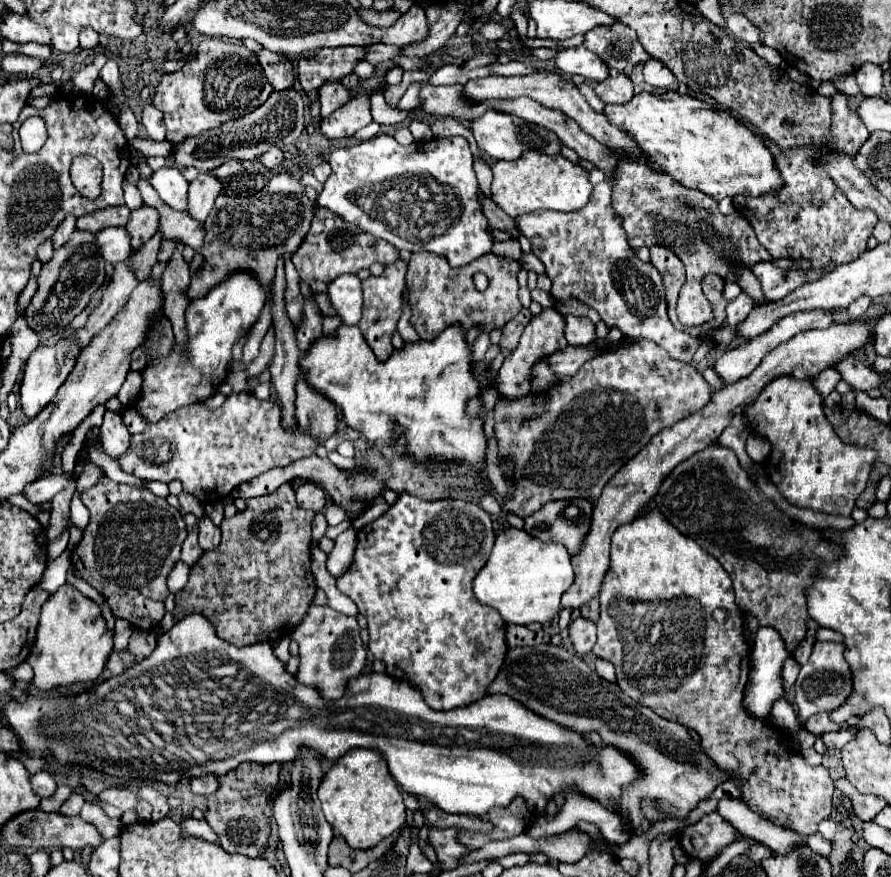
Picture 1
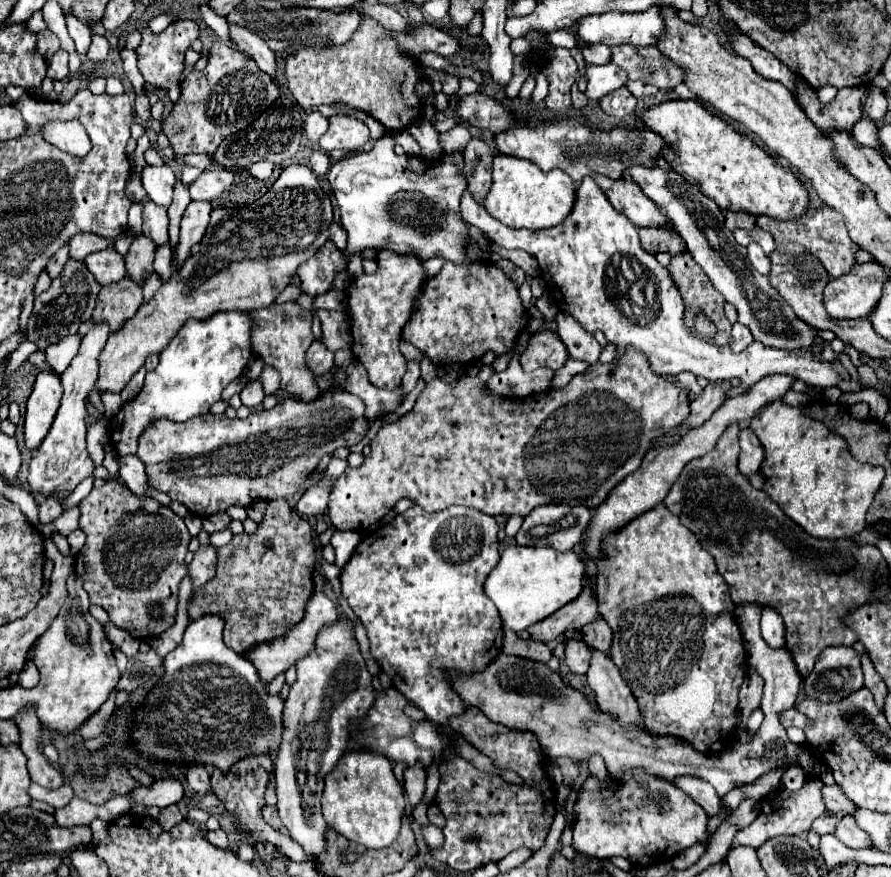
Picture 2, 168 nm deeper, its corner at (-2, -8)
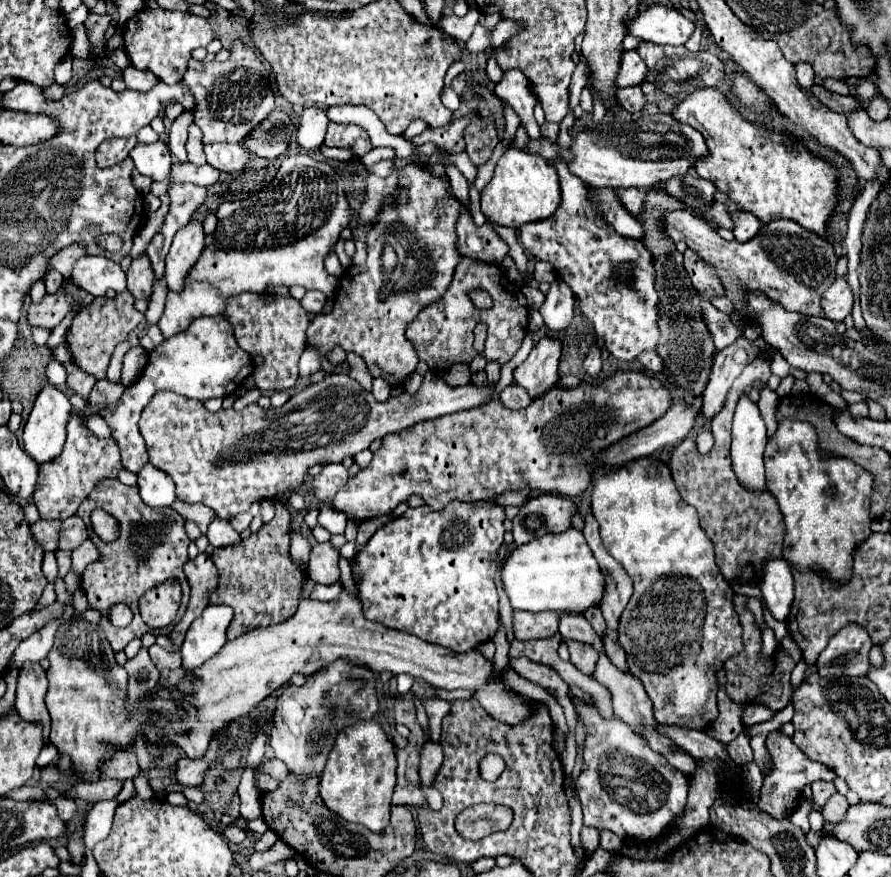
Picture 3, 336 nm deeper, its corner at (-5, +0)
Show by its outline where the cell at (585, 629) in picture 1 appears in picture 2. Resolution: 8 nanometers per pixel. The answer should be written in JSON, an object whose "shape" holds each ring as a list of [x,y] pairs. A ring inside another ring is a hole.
{"shape":[[[568,641],[566,643],[566,665],[572,673],[584,675],[588,671],[590,649],[582,641]]]}

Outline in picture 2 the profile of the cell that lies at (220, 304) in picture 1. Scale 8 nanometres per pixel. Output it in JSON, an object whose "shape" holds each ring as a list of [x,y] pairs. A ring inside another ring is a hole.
{"shape":[[[224,311],[206,321],[188,321],[178,331],[176,339],[160,353],[160,363],[146,375],[146,383],[136,399],[124,403],[110,421],[110,439],[120,457],[134,455],[142,429],[158,417],[172,421],[186,421],[196,415],[208,413],[210,405],[220,401],[228,383],[238,379],[252,355],[248,347],[252,321],[244,311]]]}

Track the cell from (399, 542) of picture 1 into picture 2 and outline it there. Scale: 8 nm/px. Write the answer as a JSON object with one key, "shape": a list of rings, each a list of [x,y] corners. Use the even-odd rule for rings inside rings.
{"shape":[[[412,505],[406,513],[400,513],[396,515],[396,519],[392,523],[388,523],[384,529],[376,531],[372,537],[364,539],[356,551],[352,553],[350,561],[344,565],[344,571],[340,575],[340,589],[342,589],[342,599],[348,601],[350,609],[360,617],[360,621],[364,623],[366,631],[368,631],[368,639],[370,639],[370,651],[374,655],[374,659],[378,661],[378,665],[382,667],[384,673],[390,675],[394,687],[404,693],[404,697],[414,703],[416,707],[420,707],[426,717],[432,721],[432,723],[438,723],[438,725],[446,725],[448,717],[464,711],[464,703],[462,699],[452,691],[452,687],[448,685],[448,671],[450,669],[456,669],[460,673],[476,673],[476,671],[482,671],[498,653],[500,653],[500,647],[502,647],[502,621],[500,621],[500,615],[498,615],[498,609],[494,607],[494,603],[486,597],[484,593],[484,581],[486,577],[490,575],[490,571],[498,565],[498,559],[500,559],[500,553],[498,553],[498,523],[492,515],[486,515],[482,511],[476,511],[472,507],[462,507],[462,505],[452,505],[444,511],[436,511],[436,513],[426,513],[422,507],[418,505]]]}

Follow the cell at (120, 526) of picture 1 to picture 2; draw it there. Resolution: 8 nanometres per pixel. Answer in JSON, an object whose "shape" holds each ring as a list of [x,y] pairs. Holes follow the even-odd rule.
{"shape":[[[94,479],[90,495],[78,507],[78,527],[86,533],[86,543],[76,555],[74,571],[84,581],[90,601],[104,607],[110,621],[134,639],[146,641],[166,631],[174,623],[178,585],[186,577],[184,557],[190,535],[184,521],[170,507],[160,507],[152,499],[136,499],[122,483],[104,479]],[[156,601],[164,607],[164,619],[160,621],[148,615],[150,603]]]}

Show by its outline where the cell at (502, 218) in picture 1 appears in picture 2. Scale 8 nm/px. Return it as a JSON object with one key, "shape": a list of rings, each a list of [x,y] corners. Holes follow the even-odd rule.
{"shape":[[[472,137],[462,155],[464,155],[464,175],[468,181],[468,189],[472,191],[474,199],[478,199],[478,203],[484,203],[486,193],[492,185],[494,151],[484,139]]]}

